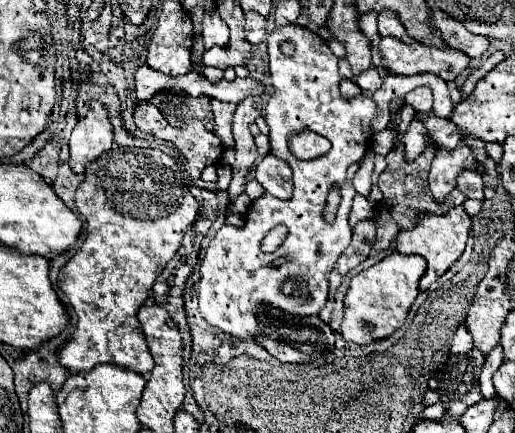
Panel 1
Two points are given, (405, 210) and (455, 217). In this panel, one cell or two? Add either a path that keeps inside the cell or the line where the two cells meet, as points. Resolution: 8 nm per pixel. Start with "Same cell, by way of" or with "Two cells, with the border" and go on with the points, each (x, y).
Two cells, with the border (397, 237), (401, 229), (413, 228), (413, 225), (416, 223), (416, 216), (420, 212), (433, 212), (437, 215), (442, 215), (451, 207), (463, 206)

